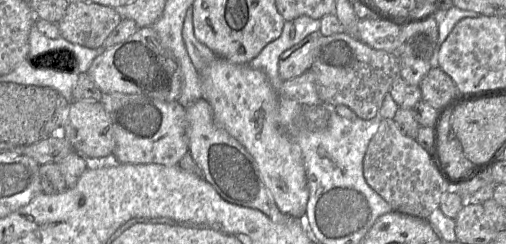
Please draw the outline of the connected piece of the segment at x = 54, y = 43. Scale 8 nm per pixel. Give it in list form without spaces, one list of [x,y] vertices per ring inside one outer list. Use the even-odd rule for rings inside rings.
[[[35,24],[32,26],[29,33],[29,53],[27,59],[32,60],[32,63],[36,64],[36,67],[40,69],[49,69],[49,70],[58,68],[58,67],[48,66],[47,63],[55,60],[60,60],[61,62],[62,60],[66,60],[64,59],[63,55],[69,55],[73,57],[74,60],[76,60],[73,55],[70,55],[75,53],[76,51],[72,50],[71,42],[65,40],[62,37],[59,37],[58,39],[47,38],[46,36],[44,36],[42,33],[38,31]]]

